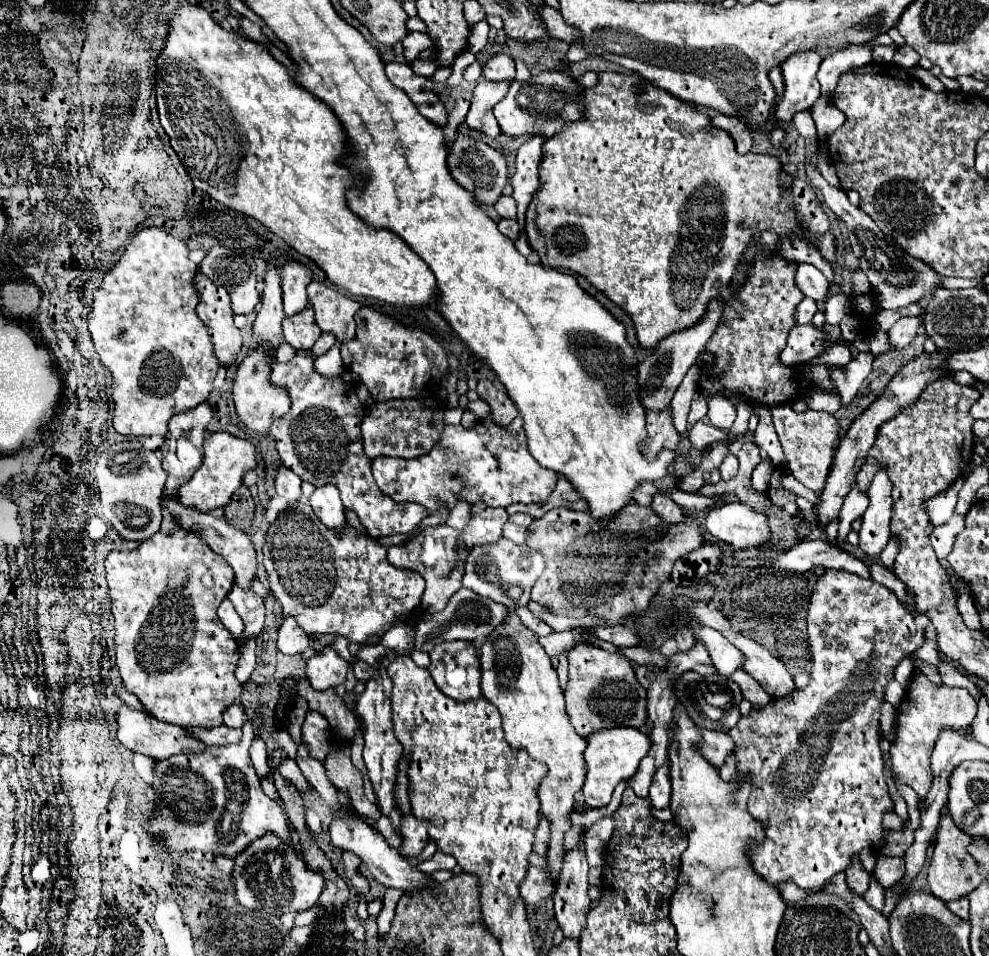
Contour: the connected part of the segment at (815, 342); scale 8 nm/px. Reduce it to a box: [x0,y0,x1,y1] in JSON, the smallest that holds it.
[782,325,834,365]

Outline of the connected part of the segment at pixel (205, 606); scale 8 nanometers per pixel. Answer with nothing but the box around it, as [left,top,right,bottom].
[106,509,242,729]

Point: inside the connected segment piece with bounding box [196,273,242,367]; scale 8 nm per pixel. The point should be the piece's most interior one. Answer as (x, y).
(214, 309)

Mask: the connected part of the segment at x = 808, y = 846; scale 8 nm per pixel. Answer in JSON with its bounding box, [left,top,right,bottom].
[730,569,924,893]

